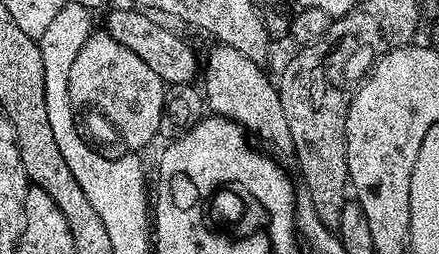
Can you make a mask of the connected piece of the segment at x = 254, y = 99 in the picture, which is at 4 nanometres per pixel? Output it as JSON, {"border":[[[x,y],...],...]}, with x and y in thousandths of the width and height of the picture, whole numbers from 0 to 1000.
{"border":[[[487,177],[469,224],[465,217],[467,402],[490,457],[506,457],[540,484],[581,551],[599,547],[626,614],[667,614],[665,508],[656,508],[656,461],[647,461],[647,413],[638,413],[633,346],[620,311],[615,327],[613,303],[597,276],[590,252],[556,224],[556,209],[513,177]]]}

